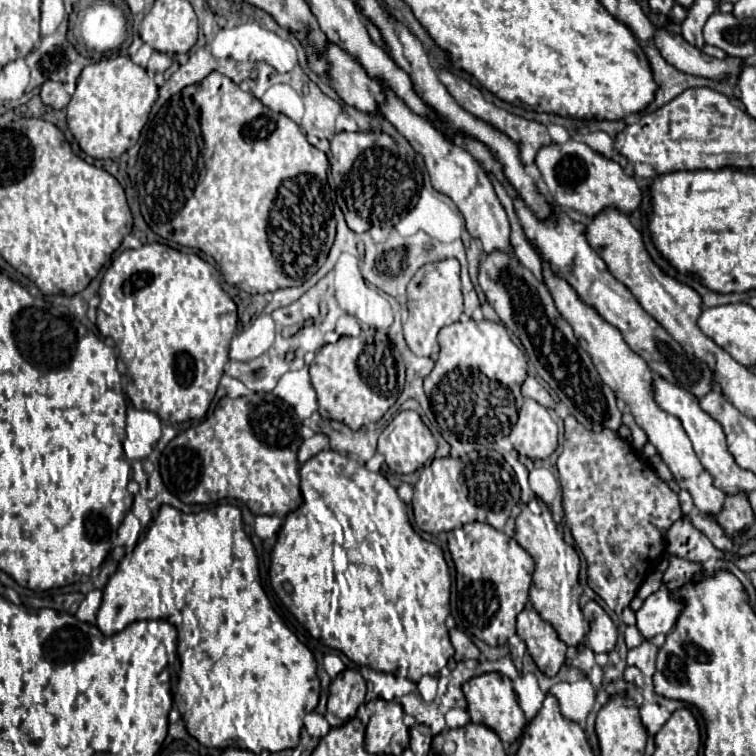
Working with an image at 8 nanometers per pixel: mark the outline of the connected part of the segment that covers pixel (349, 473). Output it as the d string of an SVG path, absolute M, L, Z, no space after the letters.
M325 449L301 467L303 501L315 493L321 497L321 509L315 519L333 535L333 543L317 543L317 535L313 535L313 539L301 537L299 525L281 527L271 553L269 577L283 605L315 639L327 647L343 651L357 665L365 665L379 673L393 673L409 679L411 683L417 683L423 675L439 675L449 657L455 653L445 625L449 615L451 577L443 551L413 531L407 517L407 505L399 499L389 481L381 473L367 471L365 465L349 459L347 455Z

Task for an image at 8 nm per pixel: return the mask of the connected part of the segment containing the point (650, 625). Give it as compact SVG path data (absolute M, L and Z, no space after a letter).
M667 589L655 591L635 613L639 633L645 639L651 639L657 633L669 633L669 627L673 627L673 619L677 619L677 611L681 611L681 603L673 603Z

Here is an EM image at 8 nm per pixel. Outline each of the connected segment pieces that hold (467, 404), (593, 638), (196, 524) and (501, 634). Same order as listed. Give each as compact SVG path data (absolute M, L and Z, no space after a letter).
M464 298L459 321L439 331L439 345L439 359L425 377L425 393L439 427L475 445L491 445L499 433L507 437L517 421L517 407L523 403L519 389L527 377L525 353L509 339L501 323L473 321L472 315L465 315Z
M589 601L583 607L583 613L589 621L589 635L587 635L587 647L593 653L609 653L617 643L617 627L611 621L611 617L603 611L603 607L595 601Z
M219 503L213 505L211 509L203 509L199 513L181 513L171 505L161 505L157 517L153 519L149 531L145 537L137 543L135 551L125 556L118 564L115 575L107 581L103 589L103 603L99 607L96 617L96 626L99 631L109 637L115 635L117 631L123 631L129 623L141 621L141 619L165 619L167 623L173 623L177 627L178 640L177 655L179 671L178 681L174 693L174 706L181 711L181 717L187 725L189 735L193 735L201 745L205 747L217 747L217 749L245 749L253 753L261 751L283 751L283 749L293 749L299 745L299 735L303 727L303 717L311 713L317 707L319 701L319 677L315 673L315 657L311 651L289 631L289 627L283 623L283 619L275 613L271 607L259 579L259 569L257 569L257 555L251 539L243 531L243 521L241 521L241 511L229 503Z
M467 523L449 533L449 551L457 567L457 611L461 625L487 645L505 645L515 633L515 617L527 603L533 557L503 531L487 523Z

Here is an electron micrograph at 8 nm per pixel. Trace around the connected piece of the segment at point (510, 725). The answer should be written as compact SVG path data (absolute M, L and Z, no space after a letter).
M485 673L485 675L473 677L471 681L467 681L463 691L465 691L467 703L469 703L467 713L473 723L481 723L481 725L487 725L489 729L493 729L505 745L511 745L513 741L517 741L517 737L521 735L521 731L525 727L525 715L517 703L517 693L515 693L509 677L505 677L501 673Z

